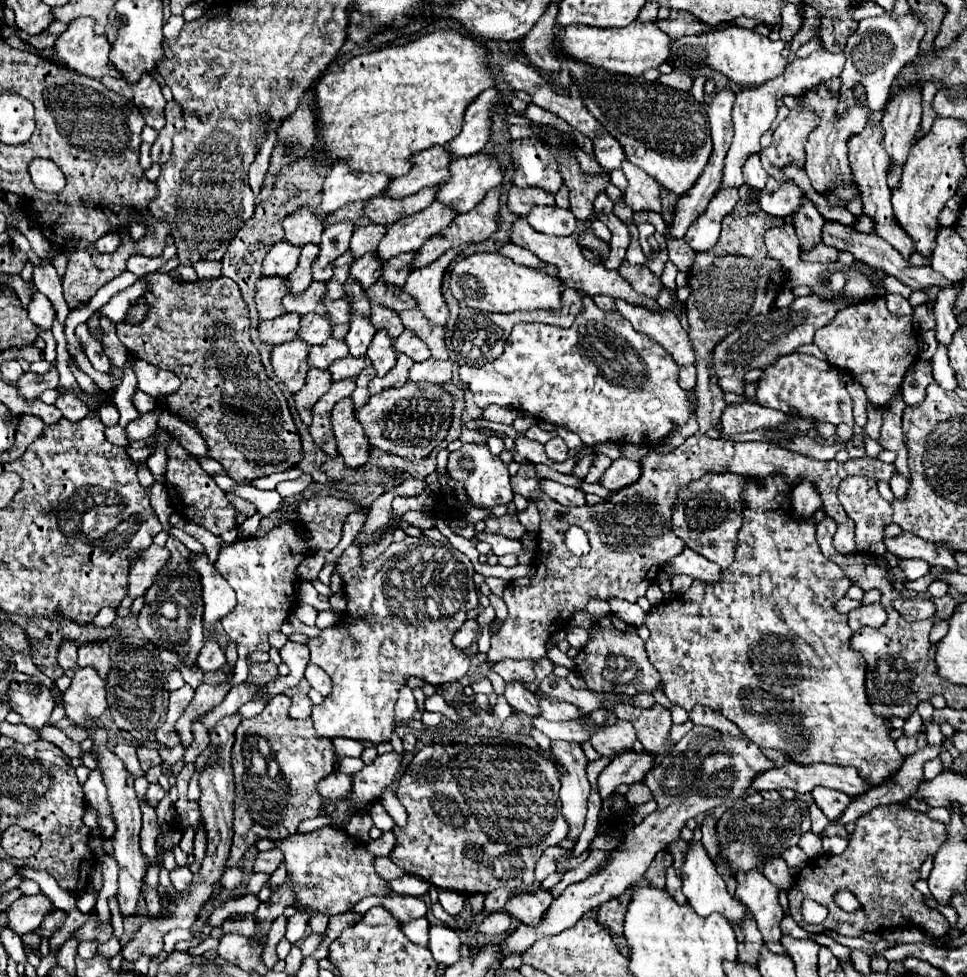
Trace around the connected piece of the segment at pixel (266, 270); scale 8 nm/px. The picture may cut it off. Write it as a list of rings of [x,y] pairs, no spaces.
[[[280,240],[276,242],[276,246],[270,248],[270,252],[264,258],[264,266],[262,266],[262,276],[286,276],[290,274],[296,264],[298,264],[298,256],[300,256],[300,248]]]

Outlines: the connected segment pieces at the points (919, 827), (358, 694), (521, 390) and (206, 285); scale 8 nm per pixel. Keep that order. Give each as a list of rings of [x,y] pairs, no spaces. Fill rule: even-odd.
[[[890,804],[890,806],[878,806],[874,810],[870,810],[868,814],[864,814],[860,820],[856,820],[856,830],[850,834],[848,838],[848,848],[834,856],[834,854],[820,854],[816,858],[812,858],[808,862],[808,866],[804,870],[798,872],[796,876],[796,884],[790,888],[788,892],[788,900],[790,900],[790,916],[808,932],[824,932],[824,930],[834,930],[842,936],[864,936],[868,932],[882,932],[886,928],[894,928],[894,926],[920,926],[924,928],[928,934],[936,936],[936,938],[944,938],[950,924],[948,920],[934,908],[930,908],[924,900],[922,894],[914,888],[916,880],[920,880],[920,866],[922,862],[930,856],[936,854],[936,850],[946,842],[946,826],[930,820],[926,814],[922,812],[914,812],[908,808],[902,808],[900,804]],[[840,890],[852,890],[862,908],[856,912],[844,912],[842,908],[836,906],[834,902],[834,894]],[[802,900],[816,900],[818,904],[828,908],[828,918],[822,924],[806,924],[802,918]]]
[[[406,536],[404,542],[390,544],[384,554],[366,566],[360,564],[360,546],[348,546],[338,560],[336,572],[344,578],[348,612],[340,626],[330,626],[322,630],[318,638],[308,640],[310,664],[320,666],[332,678],[332,694],[328,694],[322,704],[312,708],[310,718],[320,736],[344,736],[360,742],[380,744],[390,740],[394,730],[394,704],[398,700],[398,690],[410,676],[418,676],[430,684],[448,684],[460,680],[468,672],[470,658],[452,646],[450,638],[462,626],[466,614],[478,606],[476,586],[472,578],[468,578],[474,574],[474,566],[448,542],[436,542],[428,536]],[[398,566],[406,566],[406,574]],[[440,598],[456,598],[456,612],[450,614],[446,608],[442,608]]]
[[[580,294],[584,310],[570,328],[552,324],[516,324],[506,340],[504,354],[480,368],[460,366],[458,378],[466,382],[474,394],[474,402],[484,408],[488,404],[510,406],[532,414],[536,420],[562,426],[576,432],[586,446],[596,442],[630,442],[654,446],[668,438],[678,426],[684,426],[694,414],[688,392],[678,384],[678,370],[672,356],[640,334],[620,312],[602,312],[592,296]]]
[[[152,272],[152,274],[146,274],[142,276],[140,280],[146,280],[148,282],[148,290],[146,294],[142,296],[146,302],[148,302],[148,312],[144,316],[144,320],[140,324],[130,324],[128,320],[120,320],[116,324],[118,328],[118,338],[120,342],[128,348],[128,352],[136,358],[142,358],[158,368],[166,368],[170,372],[174,372],[180,380],[182,380],[182,386],[170,394],[168,398],[164,400],[158,400],[160,406],[164,406],[166,410],[174,412],[176,416],[188,416],[194,420],[196,424],[196,430],[202,434],[202,438],[206,440],[208,444],[208,456],[218,460],[224,468],[226,468],[226,474],[232,476],[234,480],[238,482],[250,482],[252,478],[258,478],[258,476],[266,476],[266,474],[272,474],[272,472],[282,472],[286,468],[292,468],[294,464],[300,462],[300,434],[298,434],[298,428],[290,416],[290,410],[288,410],[288,404],[286,404],[286,398],[284,394],[280,392],[280,388],[266,376],[266,370],[262,368],[260,364],[260,356],[258,356],[258,350],[256,346],[252,344],[250,340],[250,318],[248,318],[248,308],[246,308],[246,302],[242,300],[242,294],[236,286],[236,282],[232,282],[228,276],[220,276],[220,278],[210,278],[210,280],[196,280],[196,282],[182,282],[182,280],[174,280],[170,274],[164,274],[164,272]]]

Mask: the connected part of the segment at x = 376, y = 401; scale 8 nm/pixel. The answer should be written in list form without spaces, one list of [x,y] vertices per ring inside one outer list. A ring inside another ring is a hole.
[[[406,382],[400,388],[388,388],[384,394],[372,396],[360,410],[356,410],[356,420],[364,426],[370,446],[396,454],[396,458],[402,460],[400,464],[406,464],[408,472],[412,464],[418,464],[444,442],[452,422],[452,396],[442,384]]]

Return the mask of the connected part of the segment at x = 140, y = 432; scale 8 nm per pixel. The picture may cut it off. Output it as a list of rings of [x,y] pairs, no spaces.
[[[156,406],[152,412],[146,412],[146,414],[142,414],[140,418],[128,422],[128,426],[126,426],[126,436],[128,436],[128,440],[132,442],[132,440],[144,440],[144,438],[152,436],[154,430],[158,428],[156,422],[158,422],[158,418],[160,418],[162,412],[164,412],[164,408]]]

